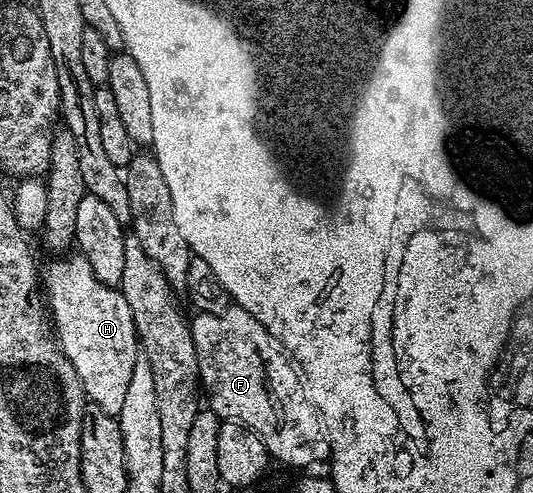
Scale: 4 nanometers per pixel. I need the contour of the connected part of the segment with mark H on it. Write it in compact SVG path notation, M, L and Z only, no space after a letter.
M78 254L52 262L47 270L47 296L51 302L49 314L53 319L53 335L59 341L59 349L65 354L65 358L73 362L73 370L77 370L77 378L81 378L81 386L88 401L101 406L101 410L109 415L118 417L125 402L129 378L133 375L133 366L141 354L139 335L135 332L129 302L125 302L118 287L101 283L97 274L93 274L89 262L85 262L85 258Z

